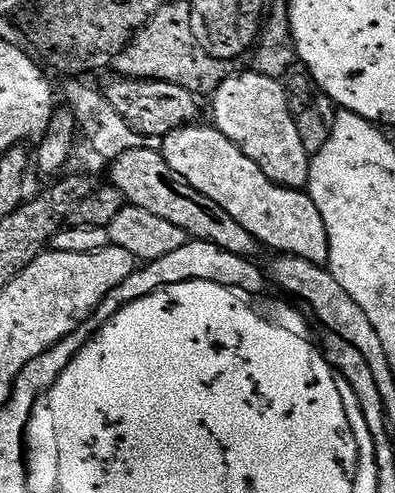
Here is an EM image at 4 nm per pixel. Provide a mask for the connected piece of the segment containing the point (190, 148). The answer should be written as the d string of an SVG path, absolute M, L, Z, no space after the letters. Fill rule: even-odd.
M186 125L163 136L164 144L159 152L163 155L166 165L170 165L170 169L174 169L178 177L182 177L194 189L198 189L198 193L210 197L214 205L226 209L226 213L230 213L230 217L234 217L234 221L238 221L238 225L242 225L242 229L246 229L246 233L250 233L257 244L265 243L280 255L293 255L311 263L327 264L330 241L326 237L326 225L322 221L322 213L318 213L318 205L314 205L307 190L296 190L276 184L215 125L200 126Z

